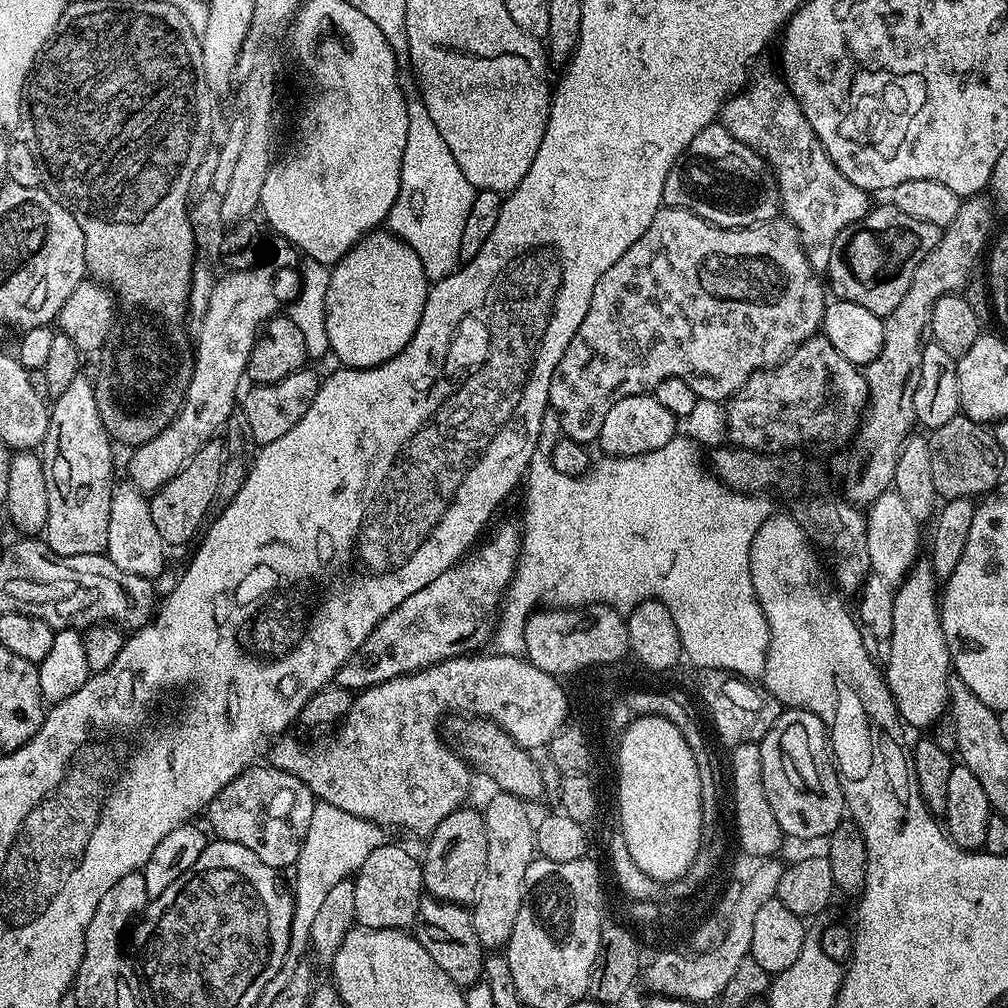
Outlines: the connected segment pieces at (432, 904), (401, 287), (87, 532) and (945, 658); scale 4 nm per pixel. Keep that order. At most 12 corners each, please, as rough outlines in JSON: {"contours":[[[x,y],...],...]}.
{"contours":[[[425,895],[414,935],[460,988],[486,949],[465,905]],[[387,230],[331,265],[325,324],[345,368],[408,345],[422,258]],[[93,381],[51,401],[39,453],[59,556],[107,553],[114,441]],[[913,564],[895,593],[884,679],[901,721],[948,706],[952,655],[938,577]]]}

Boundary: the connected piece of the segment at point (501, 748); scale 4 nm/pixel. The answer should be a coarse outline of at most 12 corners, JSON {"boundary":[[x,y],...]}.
{"boundary":[[487,718],[446,732],[473,769],[525,802],[543,794],[533,753]]}

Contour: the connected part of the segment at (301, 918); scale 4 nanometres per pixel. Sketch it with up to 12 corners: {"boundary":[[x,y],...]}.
{"boundary":[[317,803],[296,859],[280,985],[310,948],[326,893],[349,879],[385,829]]}

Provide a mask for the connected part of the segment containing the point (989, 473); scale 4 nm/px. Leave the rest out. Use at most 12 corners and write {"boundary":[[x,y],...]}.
{"boundary":[[966,415],[928,440],[937,497],[1001,483],[995,435]]}

